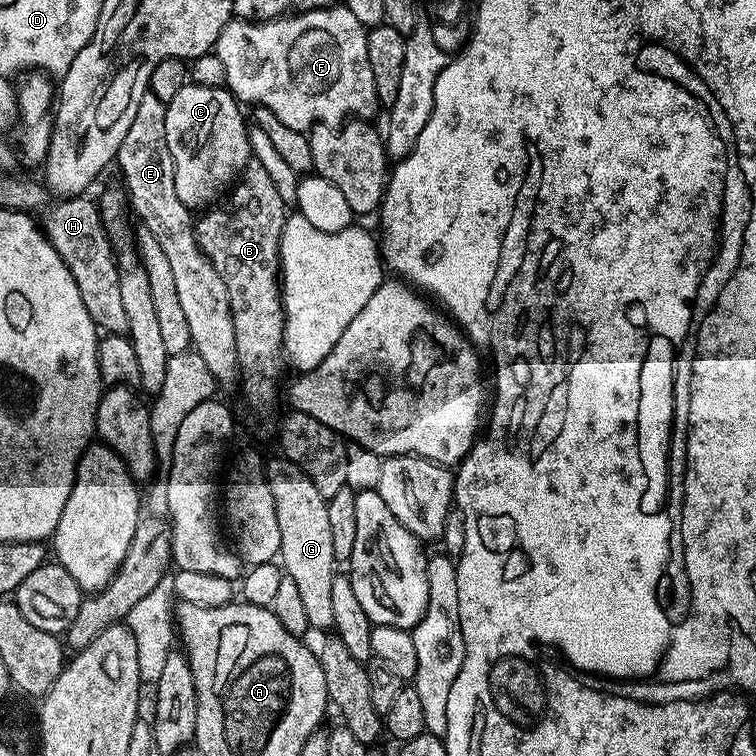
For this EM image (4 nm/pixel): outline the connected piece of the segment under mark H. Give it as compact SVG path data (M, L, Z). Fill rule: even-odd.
M77 194L69 195L67 198L57 199L56 205L45 214L44 220L42 219L42 227L44 235L54 246L54 250L58 250L58 254L62 258L62 262L66 264L70 270L70 274L74 278L74 282L78 282L78 294L82 294L82 306L86 306L86 314L90 314L90 318L96 323L97 329L103 330L108 334L124 334L127 333L128 327L126 326L126 309L122 306L122 286L120 285L120 266L117 257L114 255L114 248L112 252L112 244L108 241L109 229L106 227L104 220L100 217L100 206L95 199L92 200L88 196L76 196Z

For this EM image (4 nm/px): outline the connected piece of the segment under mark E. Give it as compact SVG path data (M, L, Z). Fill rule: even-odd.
M152 92L142 94L138 114L134 114L134 122L130 122L126 138L122 138L115 163L120 164L120 172L124 175L122 187L131 211L136 211L137 218L144 223L143 231L157 240L174 273L174 287L186 326L190 326L192 348L202 358L217 385L232 388L236 384L237 387L242 373L236 357L230 298L222 278L218 278L218 270L214 270L210 258L206 258L198 246L193 209L178 199L174 186L174 158L170 158L170 146L166 146L166 105L158 102Z

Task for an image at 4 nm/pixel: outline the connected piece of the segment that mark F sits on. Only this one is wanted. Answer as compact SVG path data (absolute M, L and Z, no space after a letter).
M333 6L331 8L315 8L309 12L298 12L295 14L285 14L279 16L277 20L242 20L233 18L229 20L227 26L222 30L222 34L218 34L218 42L215 46L215 53L218 58L222 58L222 66L226 70L226 87L237 101L243 102L245 105L259 106L270 110L274 114L278 114L279 120L285 126L290 126L290 130L298 130L307 133L316 124L339 125L341 122L347 121L349 118L372 118L378 109L378 101L376 91L374 90L374 73L370 70L370 57L366 55L366 38L368 37L368 29L362 22L358 22L358 18L354 18L354 14L350 14L350 10L343 6Z

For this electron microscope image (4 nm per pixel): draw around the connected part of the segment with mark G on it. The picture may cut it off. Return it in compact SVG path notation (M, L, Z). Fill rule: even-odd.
M277 458L266 464L270 494L274 494L274 510L278 510L278 531L282 533L279 563L285 576L294 578L306 609L309 629L332 628L334 610L330 599L330 586L338 575L334 556L333 536L330 535L328 501L318 494L318 486L294 462Z

